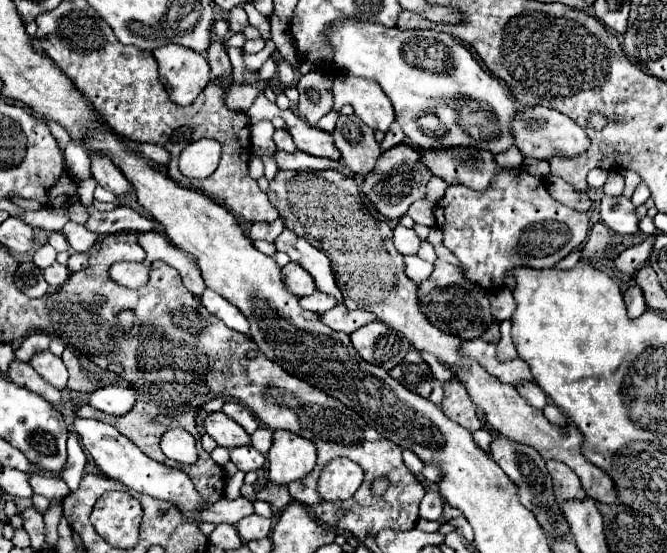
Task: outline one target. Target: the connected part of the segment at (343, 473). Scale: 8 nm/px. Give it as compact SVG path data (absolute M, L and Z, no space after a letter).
M345 457L333 459L319 477L318 491L330 502L351 498L363 481L363 469Z

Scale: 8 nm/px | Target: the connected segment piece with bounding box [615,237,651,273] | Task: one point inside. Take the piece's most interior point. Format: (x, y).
(634, 258)

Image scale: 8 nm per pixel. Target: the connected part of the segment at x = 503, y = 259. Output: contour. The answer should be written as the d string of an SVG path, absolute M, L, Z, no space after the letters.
M503 169L499 177L491 181L491 189L483 193L473 191L465 185L449 185L443 199L437 203L435 219L439 229L443 231L443 245L461 261L465 277L485 291L503 287L507 271L513 271L517 267L555 267L573 249L581 247L581 243L587 239L589 229L589 215L585 211L571 209L553 199L545 189L543 179L523 173L523 169Z

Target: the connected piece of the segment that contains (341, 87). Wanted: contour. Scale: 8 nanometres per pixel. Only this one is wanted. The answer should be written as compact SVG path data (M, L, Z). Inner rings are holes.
M335 77L333 81L334 109L351 103L355 115L375 131L387 131L395 121L391 99L373 81L359 77Z

